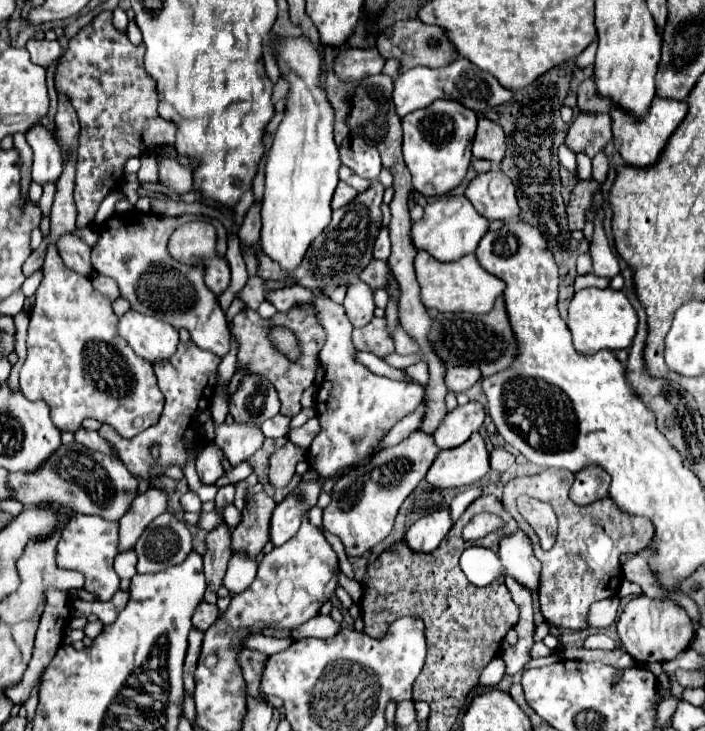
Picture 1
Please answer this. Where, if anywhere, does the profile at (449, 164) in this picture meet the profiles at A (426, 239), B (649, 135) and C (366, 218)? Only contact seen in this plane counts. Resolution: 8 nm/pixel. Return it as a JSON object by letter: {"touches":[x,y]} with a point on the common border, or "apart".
{"A":{"touches":[440,196]},"B":"apart","C":"apart"}

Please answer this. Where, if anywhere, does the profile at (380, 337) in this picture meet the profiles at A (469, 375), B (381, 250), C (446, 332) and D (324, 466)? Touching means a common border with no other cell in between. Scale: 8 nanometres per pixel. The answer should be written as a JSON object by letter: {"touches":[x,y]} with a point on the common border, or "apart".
{"A":"apart","B":"apart","C":"apart","D":{"touches":[352,340]}}

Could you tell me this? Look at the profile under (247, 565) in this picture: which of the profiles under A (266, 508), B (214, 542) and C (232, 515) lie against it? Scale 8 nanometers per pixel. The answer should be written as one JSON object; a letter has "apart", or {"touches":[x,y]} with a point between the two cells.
{"A":{"touches":[245,552]},"B":{"touches":[227,568]},"C":"apart"}

